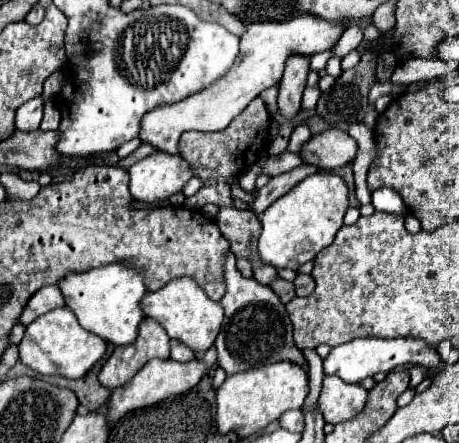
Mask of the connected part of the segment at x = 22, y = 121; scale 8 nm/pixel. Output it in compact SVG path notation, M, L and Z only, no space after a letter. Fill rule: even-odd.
M42 96L24 102L16 110L16 128L24 130L24 132L38 130L40 122L42 122L42 112L44 112L44 98Z

